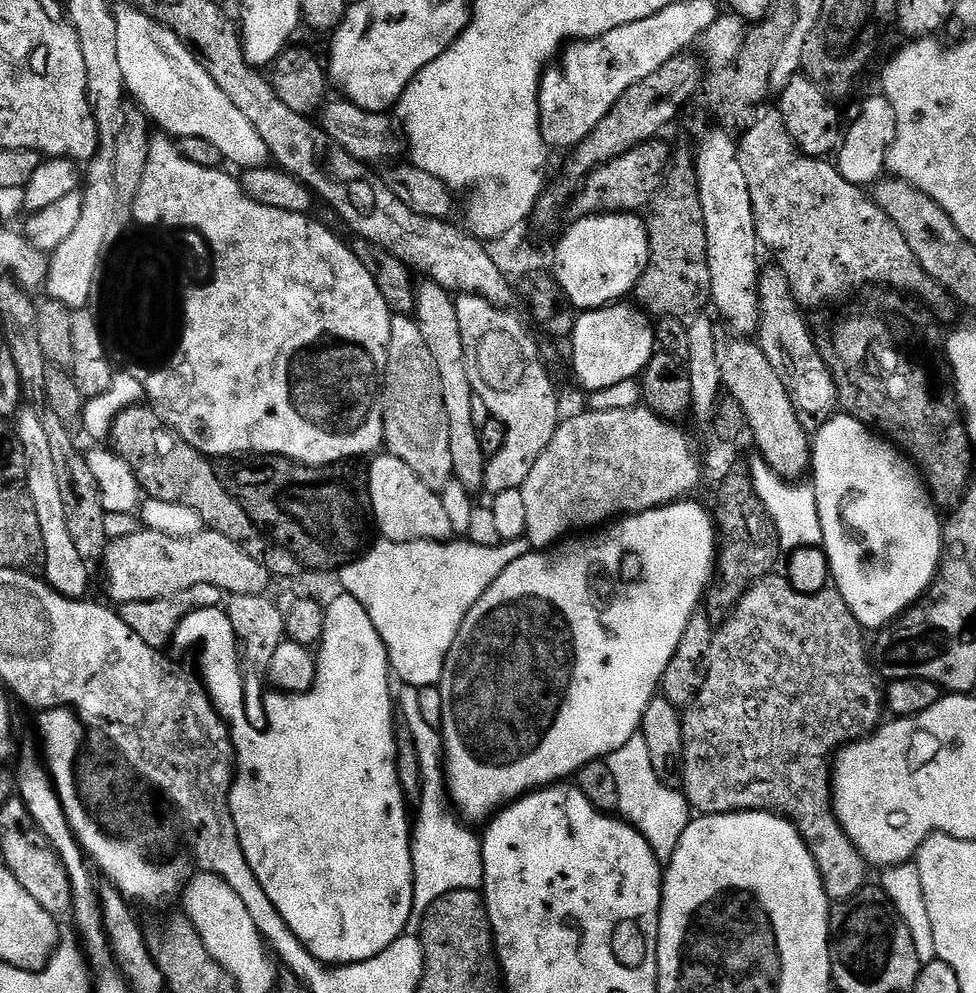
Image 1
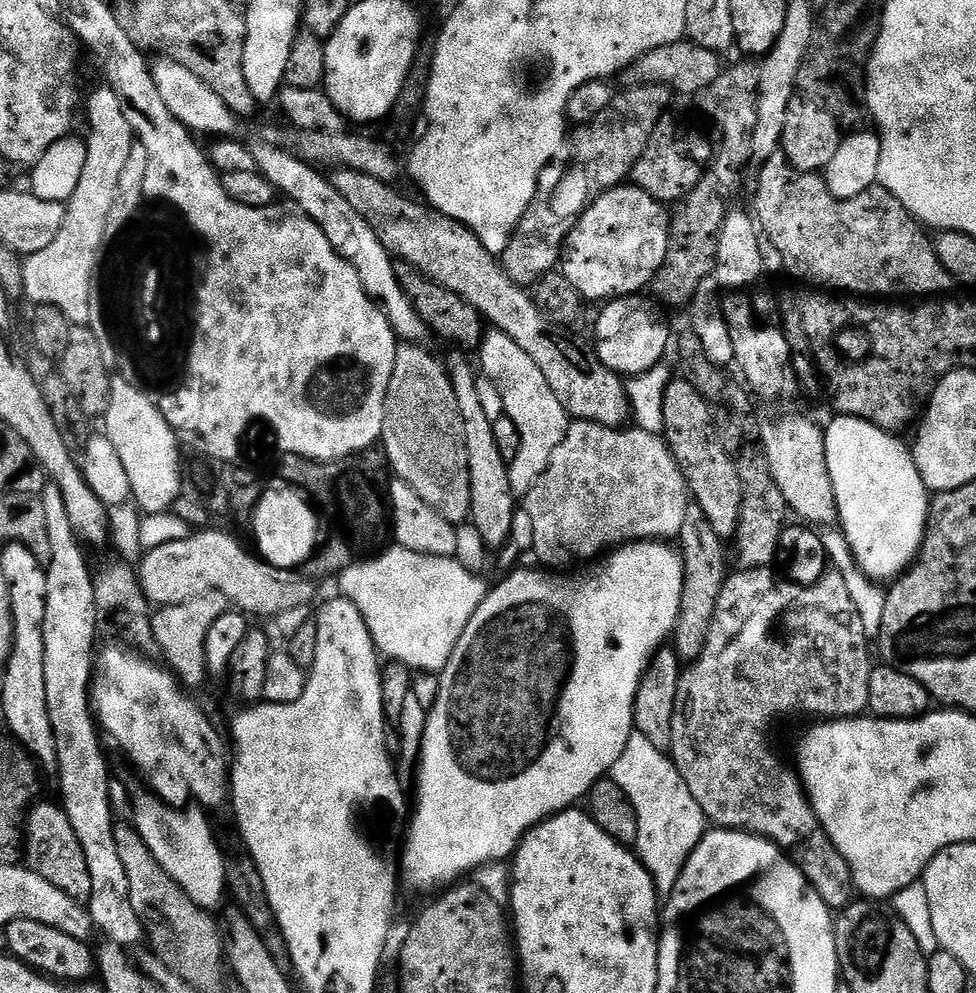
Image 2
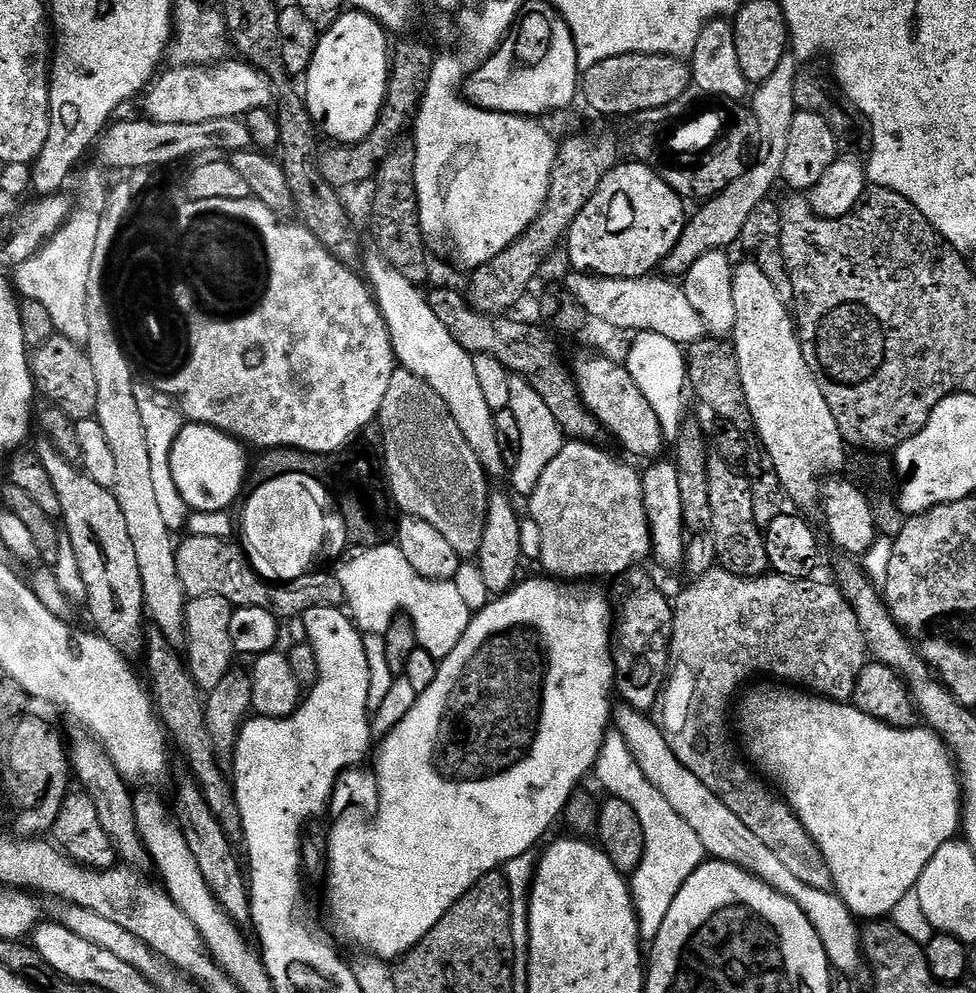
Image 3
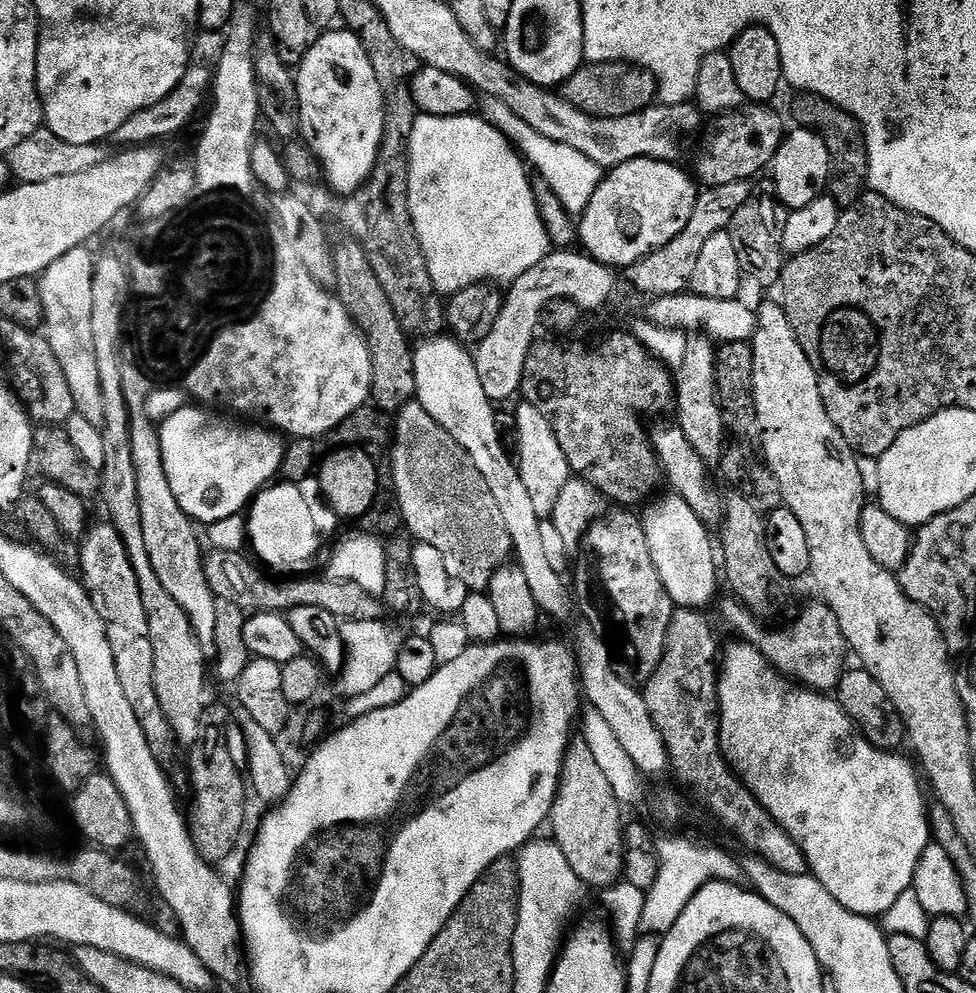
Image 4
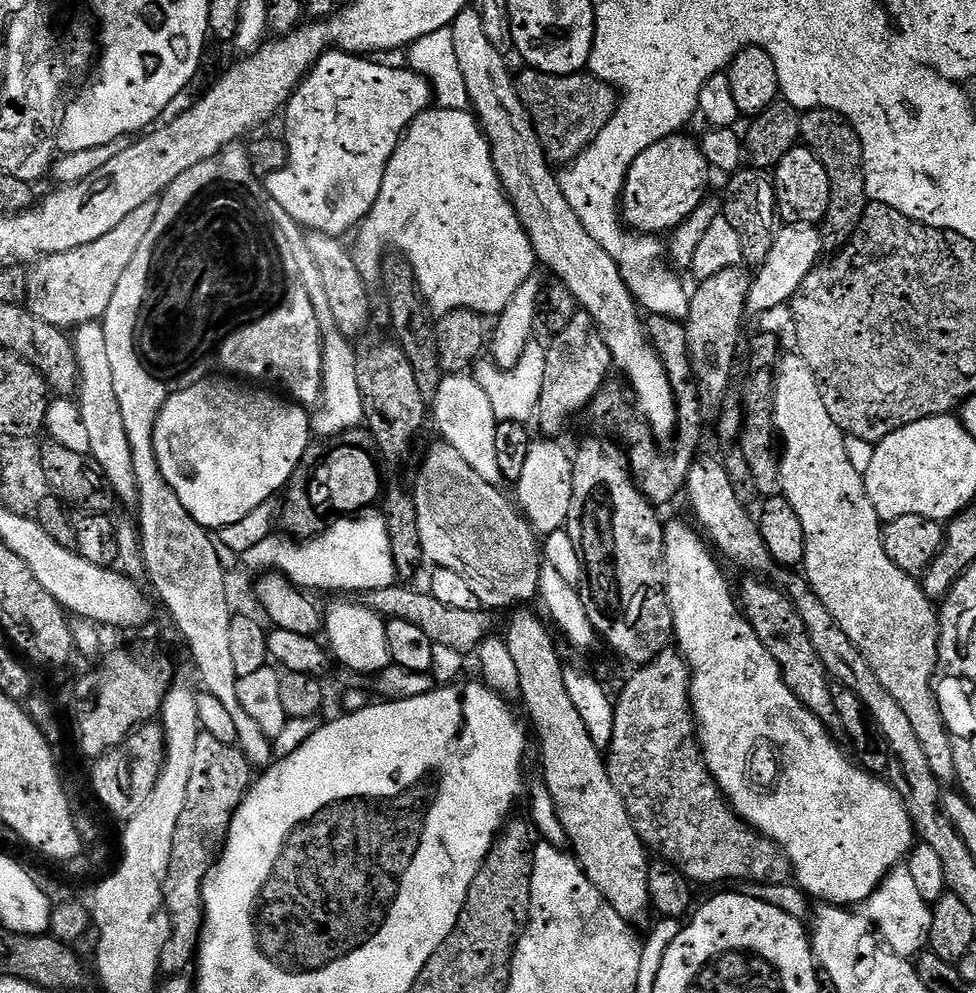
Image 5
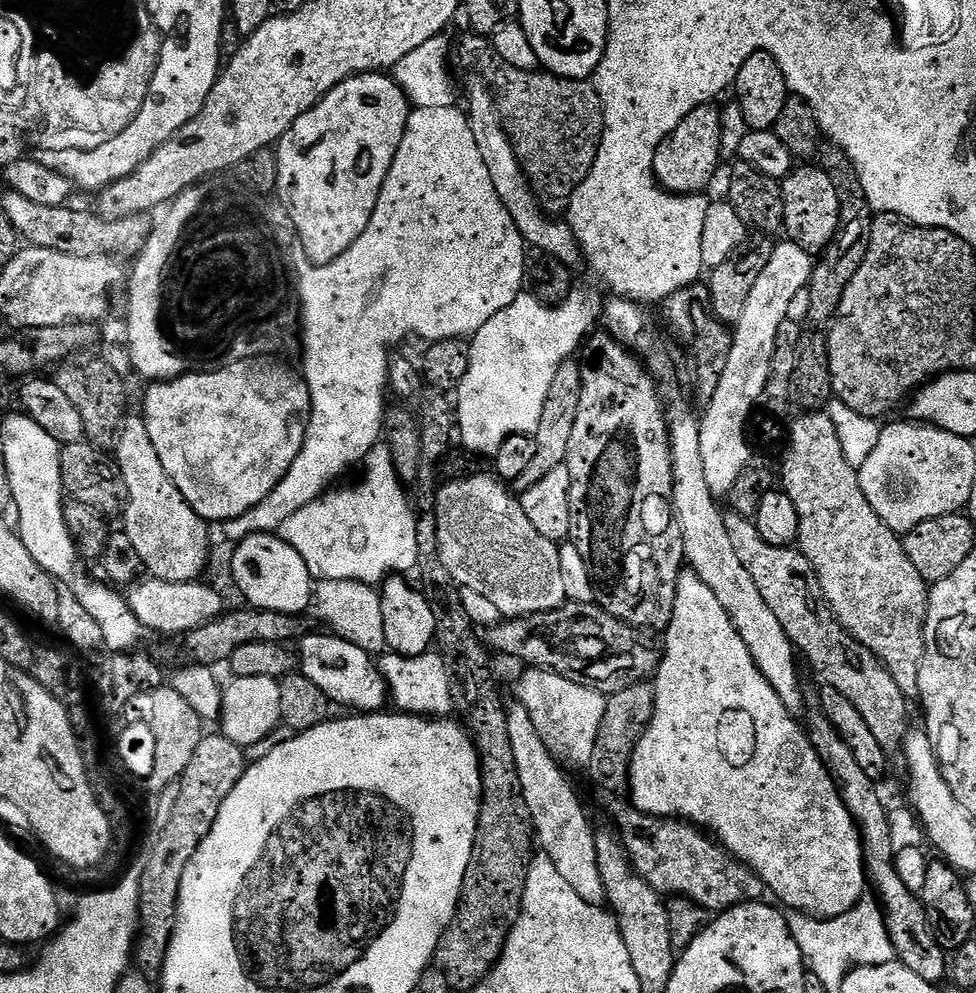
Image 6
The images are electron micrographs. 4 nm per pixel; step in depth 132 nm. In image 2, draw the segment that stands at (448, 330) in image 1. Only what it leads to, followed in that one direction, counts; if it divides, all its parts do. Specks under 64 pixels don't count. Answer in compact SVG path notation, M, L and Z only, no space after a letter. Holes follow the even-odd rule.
M452 351L456 352L449 354L446 367L450 382L454 386L456 405L460 411L460 425L464 427L464 441L470 468L470 506L472 507L470 522L482 536L484 545L490 550L496 550L503 544L509 543L514 514L518 511L518 500L510 490L509 461L504 460L502 454L498 454L498 442L494 442L494 426L490 419L486 418L481 401L478 399L475 385L478 379L477 369L473 361L471 364L464 357L467 355L463 351Z

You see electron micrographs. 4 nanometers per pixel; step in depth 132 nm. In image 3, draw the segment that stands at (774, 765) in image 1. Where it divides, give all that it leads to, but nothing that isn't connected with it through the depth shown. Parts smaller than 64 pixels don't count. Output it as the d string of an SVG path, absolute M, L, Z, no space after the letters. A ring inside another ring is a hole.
M719 566L695 577L689 588L677 594L672 604L672 650L668 678L658 705L658 723L664 732L674 758L695 774L705 786L710 786L736 817L766 842L770 850L786 865L786 870L814 890L833 891L830 866L818 850L818 842L810 838L806 826L794 814L788 801L781 798L743 759L736 757L736 748L728 737L728 707L737 699L740 684L755 672L773 672L777 681L799 686L815 695L841 702L851 701L858 674L870 660L868 640L864 637L856 611L839 587L819 584L819 579L795 580L775 574L739 576Z

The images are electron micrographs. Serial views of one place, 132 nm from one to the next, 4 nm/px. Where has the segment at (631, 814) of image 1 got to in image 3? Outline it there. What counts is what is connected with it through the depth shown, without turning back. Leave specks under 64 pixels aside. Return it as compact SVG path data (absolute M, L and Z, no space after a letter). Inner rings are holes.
M609 730L604 735L602 750L596 759L594 776L600 779L608 796L622 798L622 802L630 802L634 806L634 814L638 814L638 822L642 822L642 834L646 834L646 846L642 854L642 862L636 872L631 873L630 887L632 901L636 907L636 917L640 927L640 939L651 942L656 939L662 922L666 922L666 910L670 910L670 902L678 898L678 890L698 870L698 866L705 863L706 853L698 834L678 818L674 806L666 802L654 786L645 778L642 766L630 754L630 746L621 732Z

